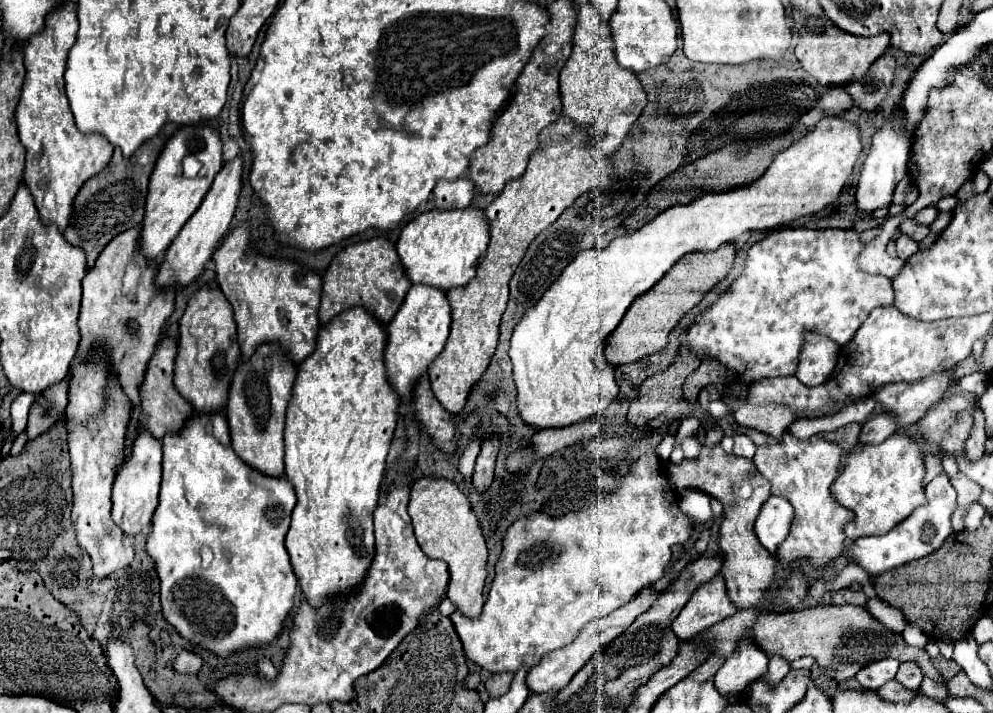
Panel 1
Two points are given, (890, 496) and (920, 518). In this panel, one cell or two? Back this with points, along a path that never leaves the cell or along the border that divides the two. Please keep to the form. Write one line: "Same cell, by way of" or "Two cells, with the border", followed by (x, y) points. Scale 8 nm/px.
Two cells, with the border (849, 543), (861, 537), (887, 534), (895, 525), (909, 517), (915, 509), (918, 509), (921, 505), (926, 505), (925, 486)

